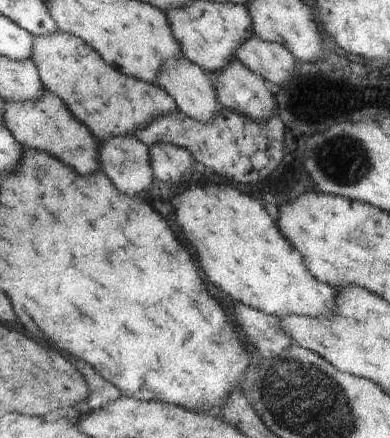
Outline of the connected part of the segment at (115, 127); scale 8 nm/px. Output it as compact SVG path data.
M59 29L58 34L47 34L44 36L35 37L36 44L33 46L32 60L37 64L38 70L40 71L40 78L42 82L45 84L45 87L48 90L51 90L55 95L58 95L66 104L67 107L76 115L77 119L81 120L99 139L101 142L105 142L106 139L113 138L115 136L125 135L125 134L133 134L134 131L138 130L139 126L145 126L147 122L150 122L153 118L162 118L163 116L172 114L175 110L178 109L178 103L165 91L165 88L162 88L159 85L147 83L141 79L135 79L135 77L131 77L126 74L126 72L122 72L114 65L111 65L106 62L102 58L102 55L87 42L83 41L83 39L73 36L63 30Z

